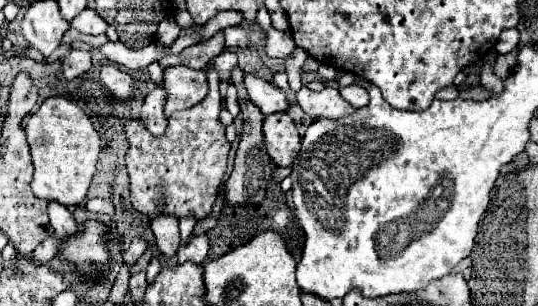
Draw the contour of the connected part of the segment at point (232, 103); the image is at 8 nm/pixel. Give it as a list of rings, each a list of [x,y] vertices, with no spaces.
[[[229,83],[225,104],[227,110],[236,117],[238,113],[240,113],[240,107],[238,107],[238,99],[236,99],[236,87],[234,87],[233,83]]]

